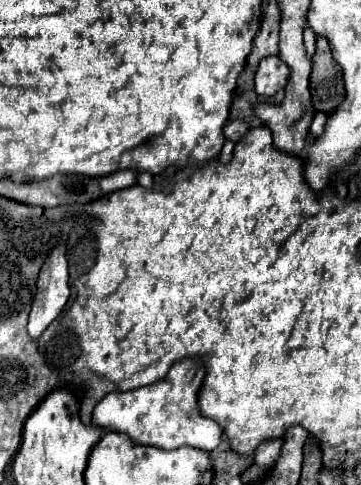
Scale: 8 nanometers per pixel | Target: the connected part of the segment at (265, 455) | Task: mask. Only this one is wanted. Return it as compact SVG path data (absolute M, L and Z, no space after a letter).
M281 439L261 443L259 449L255 451L255 465L259 465L259 467L271 467L277 461L277 457L279 457L281 447L283 447Z

